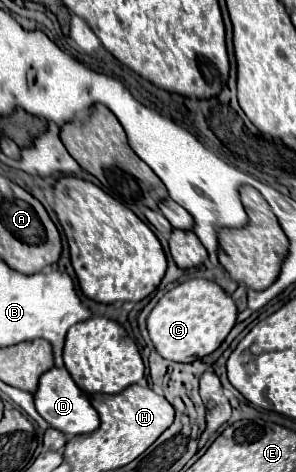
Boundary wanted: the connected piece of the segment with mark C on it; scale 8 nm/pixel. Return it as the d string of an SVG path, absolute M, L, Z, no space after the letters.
M189 279L167 291L147 317L149 337L163 359L189 363L213 353L229 335L237 319L233 299L213 281Z

